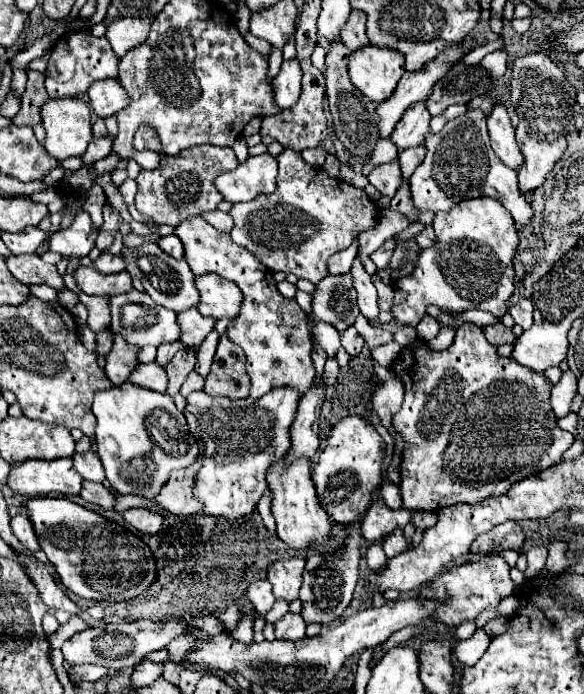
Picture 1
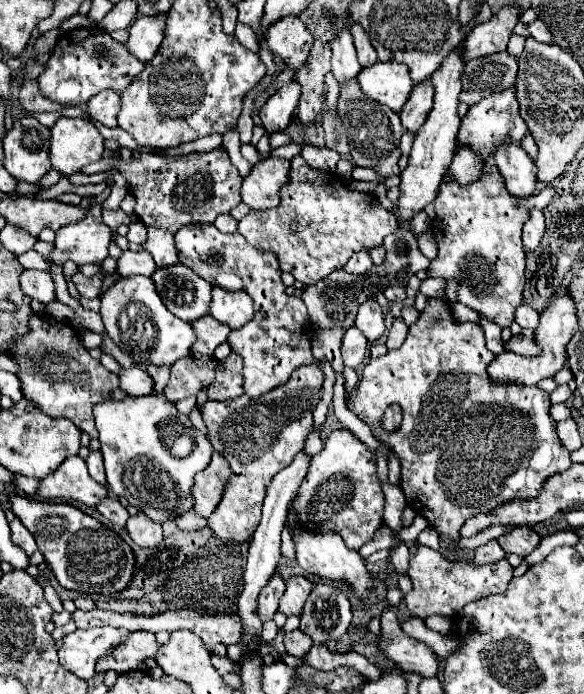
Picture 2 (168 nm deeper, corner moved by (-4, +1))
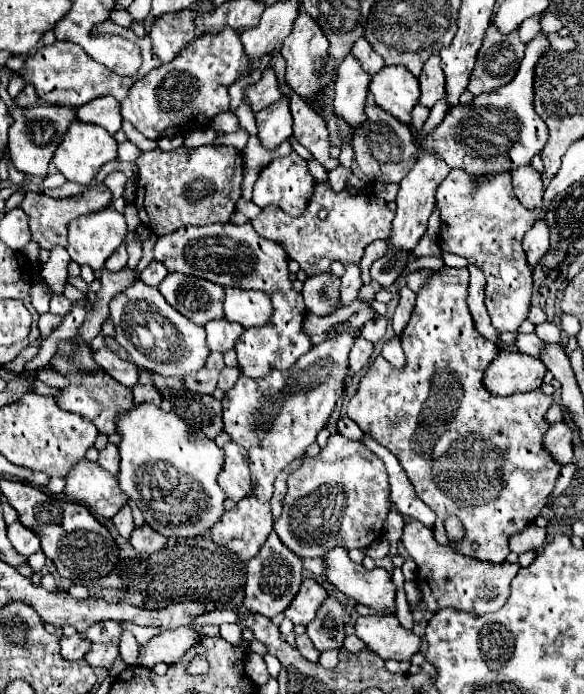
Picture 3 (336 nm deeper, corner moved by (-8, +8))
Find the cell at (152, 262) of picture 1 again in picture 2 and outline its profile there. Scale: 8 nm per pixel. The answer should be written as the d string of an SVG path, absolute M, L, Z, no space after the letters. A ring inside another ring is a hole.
M185 264L157 268L151 280L167 310L181 320L193 322L209 312L211 284L191 272Z

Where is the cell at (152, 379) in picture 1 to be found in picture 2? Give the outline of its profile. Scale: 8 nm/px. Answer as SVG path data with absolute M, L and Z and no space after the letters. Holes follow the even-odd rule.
M139 366L121 370L119 382L121 382L121 390L127 392L129 396L145 396L145 394L153 392L151 376L145 370L141 370Z

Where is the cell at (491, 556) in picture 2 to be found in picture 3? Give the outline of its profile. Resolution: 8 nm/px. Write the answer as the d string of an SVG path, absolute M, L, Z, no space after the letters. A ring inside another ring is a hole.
M443 267L425 281L417 291L413 315L401 333L401 345L407 359L405 369L393 367L381 355L375 357L347 405L347 417L399 459L417 497L437 515L433 525L437 543L447 543L443 521L449 515L457 515L465 527L465 539L459 543L459 551L479 561L501 563L509 555L511 535L521 533L533 523L545 507L547 495L555 487L559 475L559 465L543 447L543 435L549 429L543 415L553 399L541 389L497 397L483 387L483 373L499 349L477 333L467 307L467 287L467 269Z

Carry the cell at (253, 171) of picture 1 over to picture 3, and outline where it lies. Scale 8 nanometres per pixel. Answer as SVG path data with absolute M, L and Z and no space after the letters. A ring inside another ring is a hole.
M293 151L291 155L287 157L279 157L279 159L273 159L261 173L259 173L259 179L255 183L255 189L253 189L253 203L259 205L261 209L267 207L267 205L275 205L279 209L283 209L285 213L293 215L293 217L299 217L299 213L303 213L303 209L307 207L307 201L311 199L311 193L315 191L315 181L309 173L309 167L307 163Z

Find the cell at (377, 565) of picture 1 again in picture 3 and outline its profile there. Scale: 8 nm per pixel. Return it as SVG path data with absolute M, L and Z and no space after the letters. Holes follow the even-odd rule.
M395 615L357 617L355 635L381 659L409 661L421 645L421 637L407 631Z

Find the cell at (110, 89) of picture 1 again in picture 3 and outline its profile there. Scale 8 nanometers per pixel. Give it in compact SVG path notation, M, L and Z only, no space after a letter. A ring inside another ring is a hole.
M99 97L77 109L77 119L83 123L93 123L103 127L109 135L115 135L121 129L119 103L113 97Z

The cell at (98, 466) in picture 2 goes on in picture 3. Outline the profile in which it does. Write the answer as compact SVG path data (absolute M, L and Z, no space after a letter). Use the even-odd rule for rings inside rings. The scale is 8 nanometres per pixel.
M107 443L107 447L99 453L99 461L97 461L103 469L107 469L109 473L117 475L119 473L119 449L113 443Z

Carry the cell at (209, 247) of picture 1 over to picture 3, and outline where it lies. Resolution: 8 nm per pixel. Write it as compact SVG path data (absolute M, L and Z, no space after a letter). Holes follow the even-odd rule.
M215 223L203 227L183 227L167 237L159 237L155 243L155 261L163 263L169 273L185 273L207 279L221 287L239 289L259 289L265 291L273 301L273 317L263 327L245 329L239 337L235 351L239 357L239 367L243 375L265 377L271 369L289 369L301 355L305 355L313 345L303 333L305 303L299 291L293 289L287 269L287 253L275 241L257 235L251 223Z

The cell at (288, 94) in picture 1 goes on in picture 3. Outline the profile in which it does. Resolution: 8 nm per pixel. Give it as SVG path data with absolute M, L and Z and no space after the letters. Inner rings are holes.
M281 99L279 103L263 109L255 117L257 117L257 137L267 151L277 149L283 141L291 137L293 117L287 99Z

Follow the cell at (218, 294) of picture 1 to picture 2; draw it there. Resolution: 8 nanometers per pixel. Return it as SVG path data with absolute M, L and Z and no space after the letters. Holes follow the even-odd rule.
M213 286L209 314L231 328L239 328L253 318L253 300L243 290L225 290Z

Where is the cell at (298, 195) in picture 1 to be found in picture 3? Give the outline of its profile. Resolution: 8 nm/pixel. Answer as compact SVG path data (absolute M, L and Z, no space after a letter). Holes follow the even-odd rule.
M315 183L315 193L303 217L291 217L279 207L265 207L261 215L251 221L251 225L261 237L283 243L287 255L295 259L307 275L319 275L329 273L333 261L339 261L343 265L359 263L369 243L389 237L391 221L393 211L387 207L385 199L373 193L365 195L349 195L347 191L333 193L333 189L327 183ZM321 211L325 213L325 217L319 215Z

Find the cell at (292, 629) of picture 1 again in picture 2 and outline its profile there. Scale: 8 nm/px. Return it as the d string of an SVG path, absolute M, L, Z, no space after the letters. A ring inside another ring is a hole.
M301 630L287 632L283 642L285 642L285 650L287 650L289 654L297 656L297 658L305 658L307 652L309 652L309 648L313 646L313 644L311 644L311 638L307 638L307 634L301 632Z

